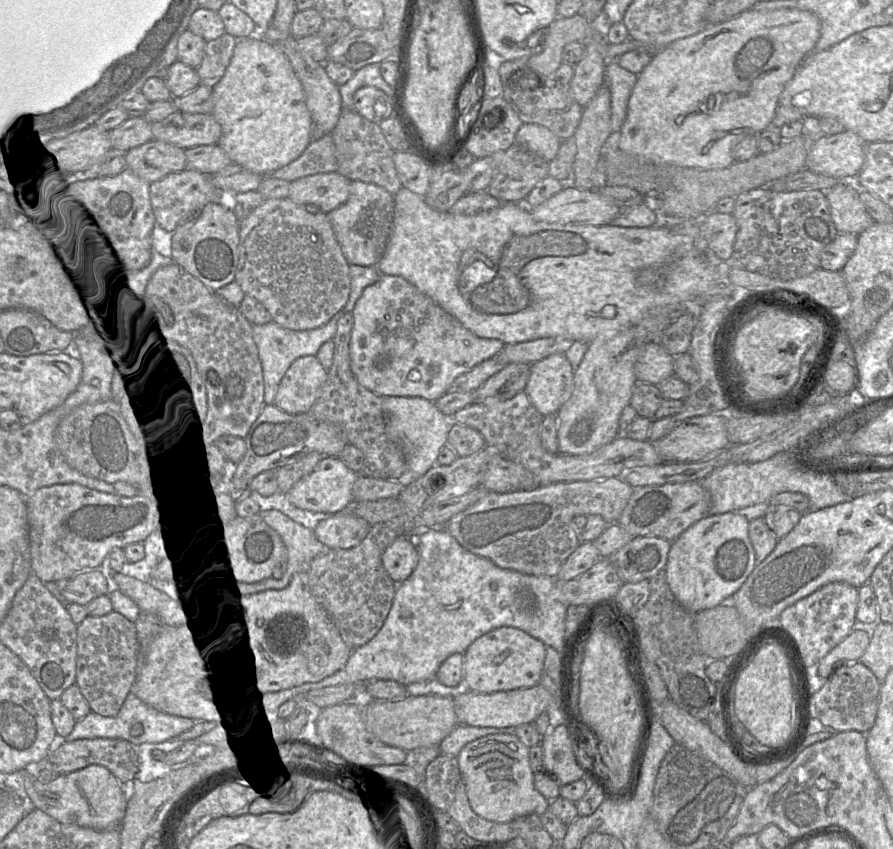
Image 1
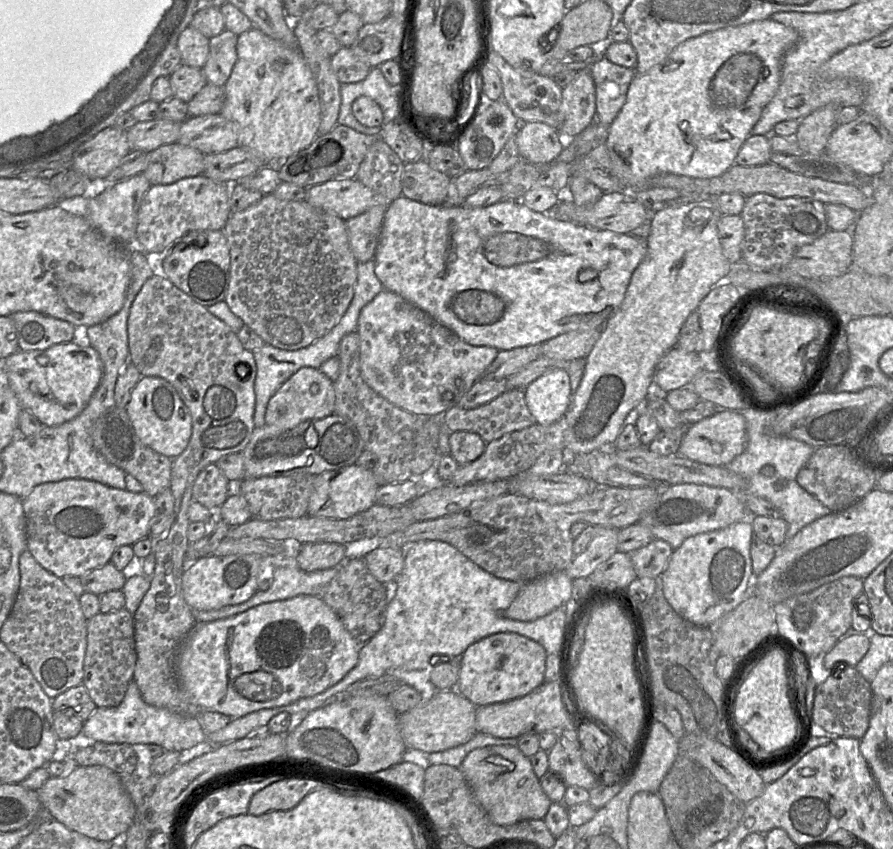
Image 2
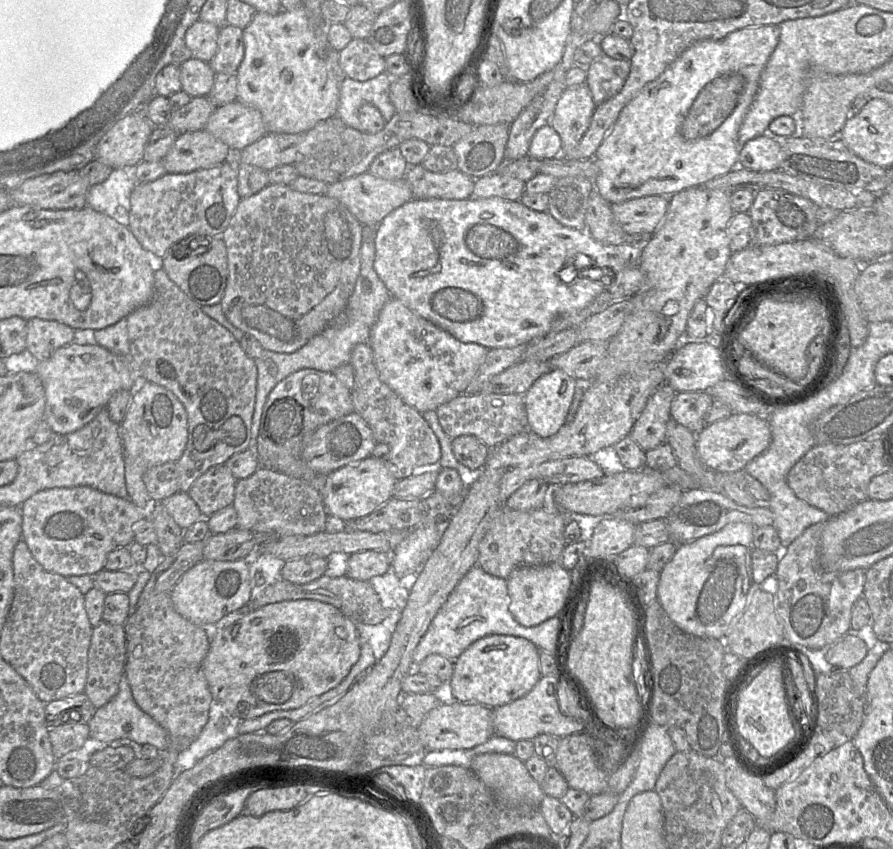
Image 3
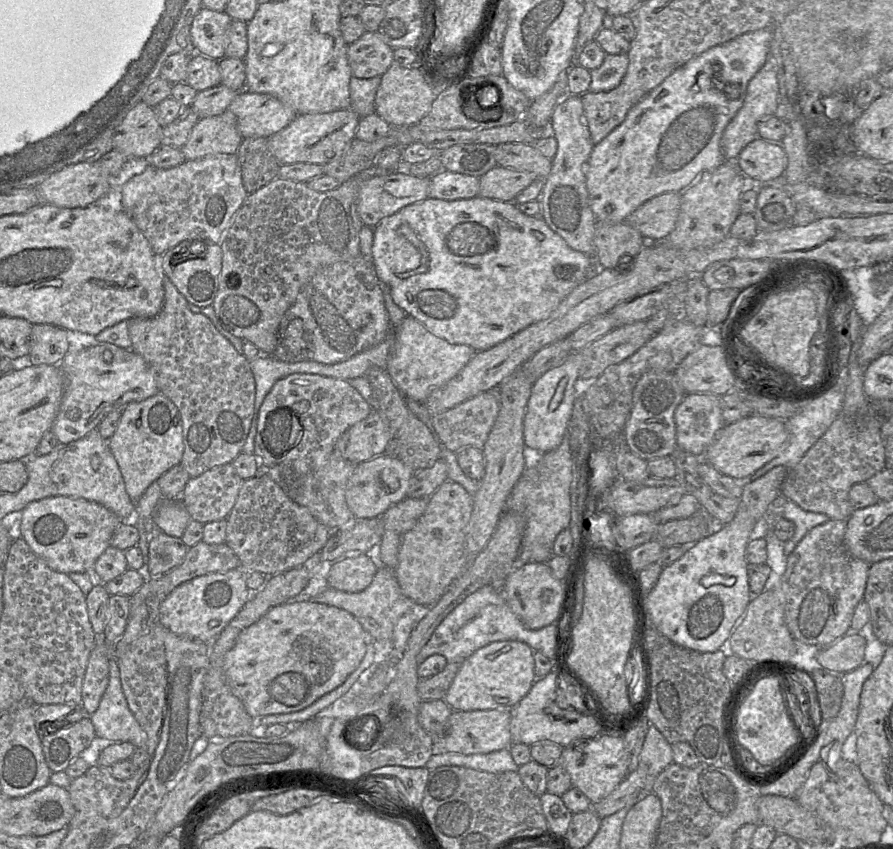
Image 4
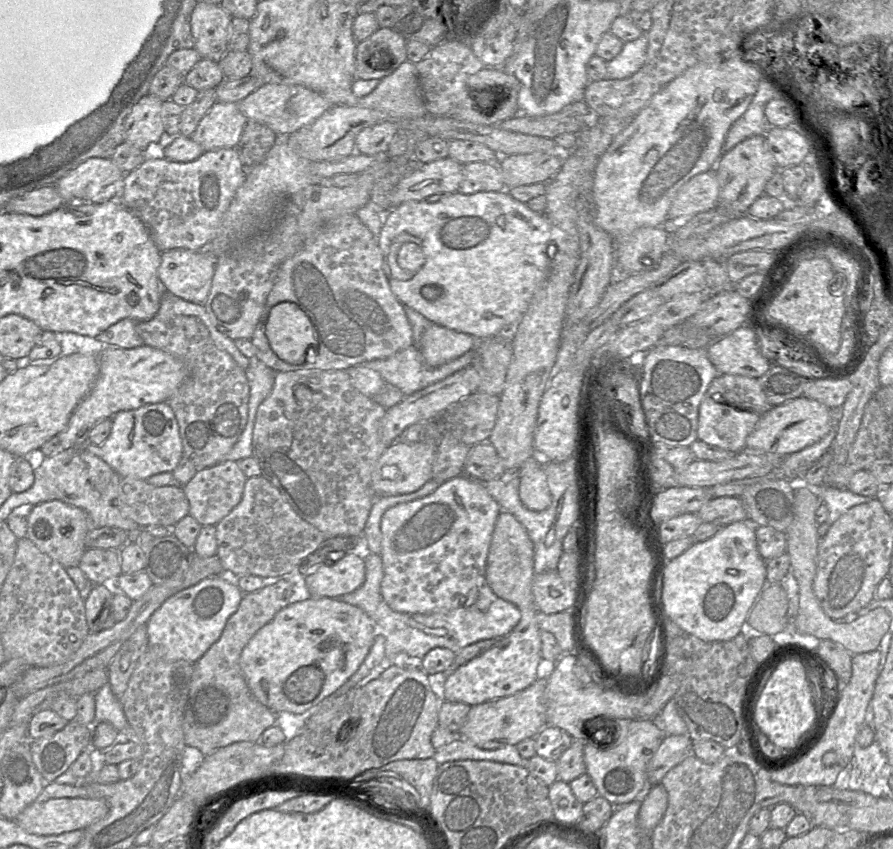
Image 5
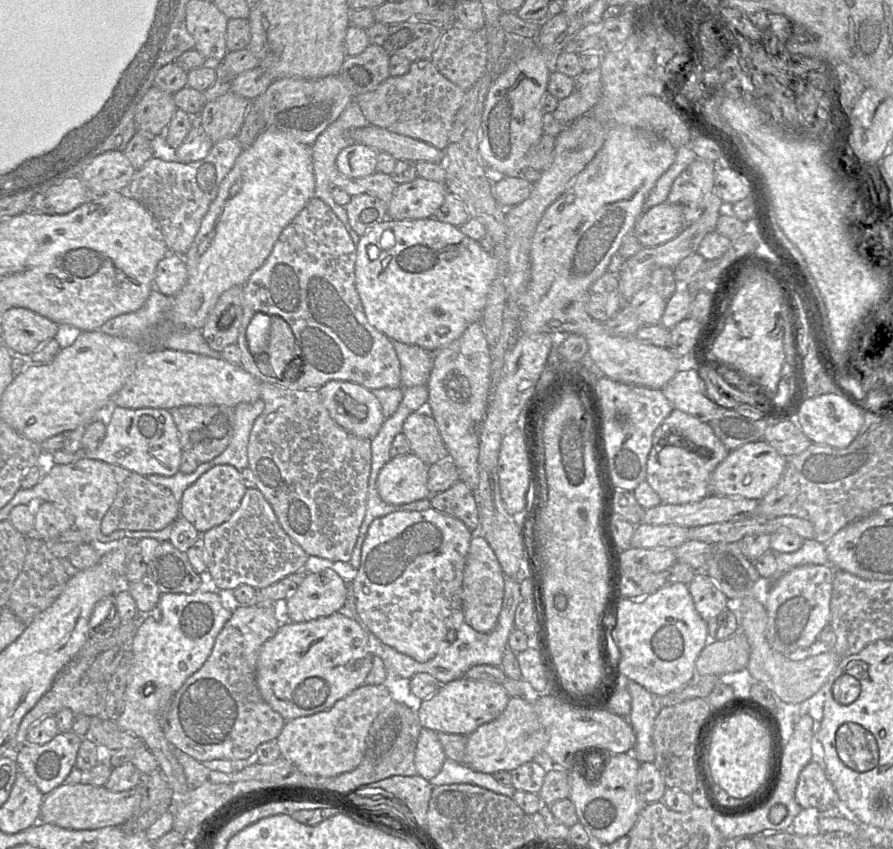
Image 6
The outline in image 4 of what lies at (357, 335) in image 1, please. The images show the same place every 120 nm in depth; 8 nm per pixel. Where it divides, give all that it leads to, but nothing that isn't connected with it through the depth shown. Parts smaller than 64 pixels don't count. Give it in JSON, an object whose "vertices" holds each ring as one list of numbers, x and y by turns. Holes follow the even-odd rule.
{"vertices":[[407,315,398,327,393,328,393,332,395,342,385,370,404,396,416,402,424,403,433,391,455,377,476,353,469,345,452,344,446,339,436,336,411,315]]}

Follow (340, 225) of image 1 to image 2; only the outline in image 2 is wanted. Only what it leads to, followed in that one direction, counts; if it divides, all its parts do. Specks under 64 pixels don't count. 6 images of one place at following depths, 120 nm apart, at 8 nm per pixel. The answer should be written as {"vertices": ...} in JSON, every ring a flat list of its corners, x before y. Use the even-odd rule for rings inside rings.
{"vertices":[[375,205,346,220,350,247,357,262,367,262,375,258,387,207]]}

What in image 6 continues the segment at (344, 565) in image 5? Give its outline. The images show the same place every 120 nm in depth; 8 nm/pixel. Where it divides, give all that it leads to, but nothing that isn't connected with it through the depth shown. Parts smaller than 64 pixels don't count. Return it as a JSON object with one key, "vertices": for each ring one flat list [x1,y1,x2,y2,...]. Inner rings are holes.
{"vertices":[[327,568,317,573,305,573,299,586,282,603,282,610,289,621,307,622,341,611,347,598,348,584]]}

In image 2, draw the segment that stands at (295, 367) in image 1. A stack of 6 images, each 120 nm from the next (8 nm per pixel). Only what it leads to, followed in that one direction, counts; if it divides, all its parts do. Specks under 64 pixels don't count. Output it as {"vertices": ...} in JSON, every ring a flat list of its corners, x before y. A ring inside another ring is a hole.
{"vertices":[[302,367,270,398,265,412,265,425,290,430,307,420,325,418,334,413,335,399,332,380,317,368]]}

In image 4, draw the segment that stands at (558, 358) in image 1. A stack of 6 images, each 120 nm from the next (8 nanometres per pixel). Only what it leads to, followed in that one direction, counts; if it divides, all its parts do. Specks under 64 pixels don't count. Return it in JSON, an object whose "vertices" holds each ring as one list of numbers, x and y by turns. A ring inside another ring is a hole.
{"vertices":[[573,351,563,363,549,369,533,382,523,420,526,447,545,453,558,447,564,440,575,401,574,383,579,378,581,364,581,353]]}

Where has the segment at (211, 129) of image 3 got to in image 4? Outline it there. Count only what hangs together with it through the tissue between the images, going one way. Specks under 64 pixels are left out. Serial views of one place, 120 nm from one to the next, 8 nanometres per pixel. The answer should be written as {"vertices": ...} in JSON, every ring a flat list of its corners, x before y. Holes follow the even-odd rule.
{"vertices":[[246,89,238,92,227,110,236,117,237,127,243,139,250,137,268,138,285,128,297,116,290,107,278,98]]}

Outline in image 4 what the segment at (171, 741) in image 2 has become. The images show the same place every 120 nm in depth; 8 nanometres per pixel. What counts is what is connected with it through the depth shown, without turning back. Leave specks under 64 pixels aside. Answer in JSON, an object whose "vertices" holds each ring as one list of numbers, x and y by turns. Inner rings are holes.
{"vertices":[[116,650,109,662,109,682,98,709,91,714,96,736,116,742,131,742,136,747,145,747,147,733,131,712,125,698]]}

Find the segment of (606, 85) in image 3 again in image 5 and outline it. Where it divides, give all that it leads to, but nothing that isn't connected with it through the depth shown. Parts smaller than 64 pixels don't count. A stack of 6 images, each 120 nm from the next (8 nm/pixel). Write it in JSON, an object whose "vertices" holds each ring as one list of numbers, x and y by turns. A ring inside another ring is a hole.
{"vertices":[[643,33,638,39,624,43,620,52,606,62,606,78,624,79,639,70,646,58,647,37]]}

